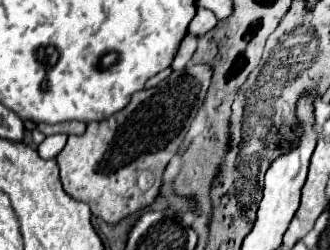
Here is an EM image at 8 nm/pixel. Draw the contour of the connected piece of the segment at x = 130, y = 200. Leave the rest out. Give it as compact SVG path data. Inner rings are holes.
M188 65L182 71L172 71L158 87L134 93L134 97L122 111L110 115L106 121L88 123L82 135L70 135L66 147L56 157L64 191L70 197L88 203L92 215L104 219L106 223L118 223L126 215L138 213L144 207L152 205L154 199L160 195L164 169L168 161L176 155L180 143L184 141L190 129L196 109L202 105L206 97L210 77L212 77L210 65Z

